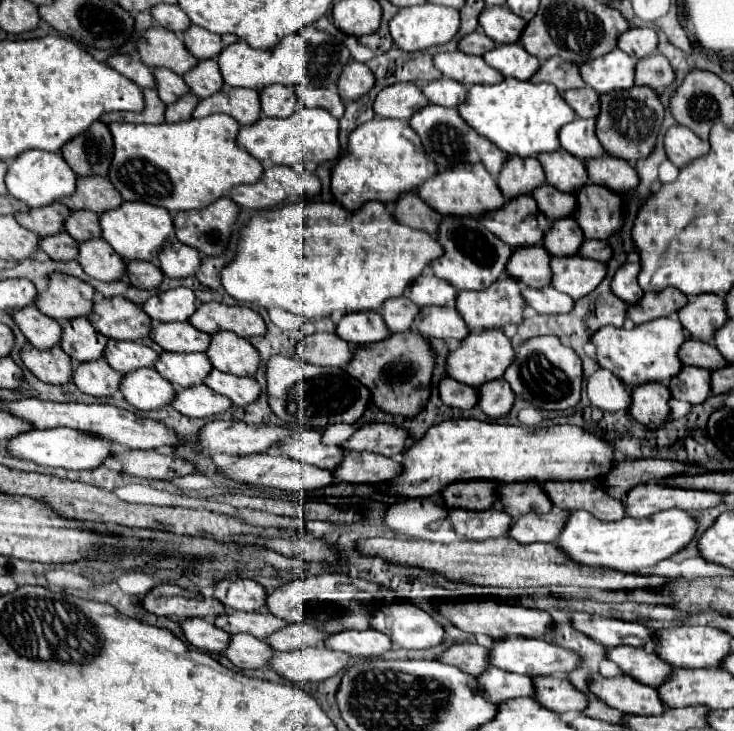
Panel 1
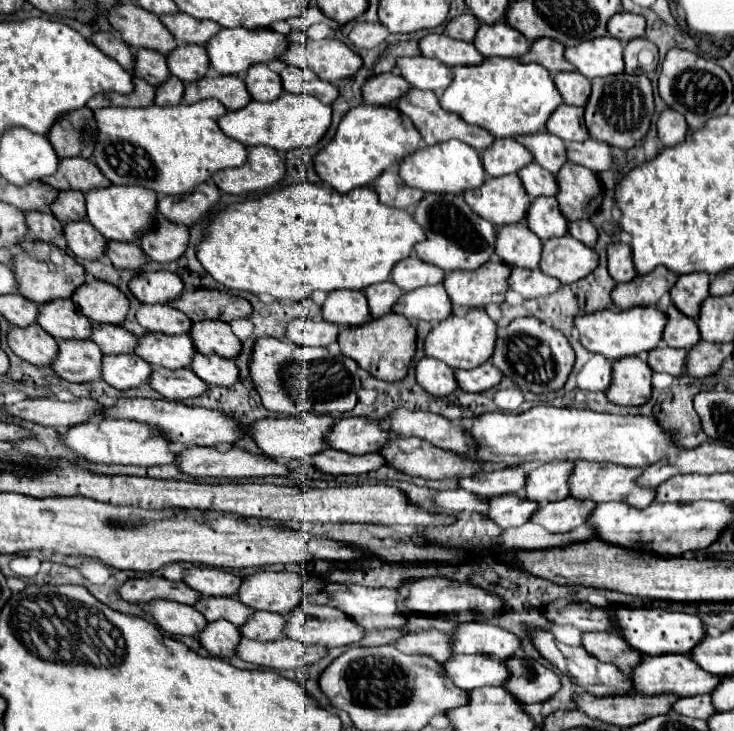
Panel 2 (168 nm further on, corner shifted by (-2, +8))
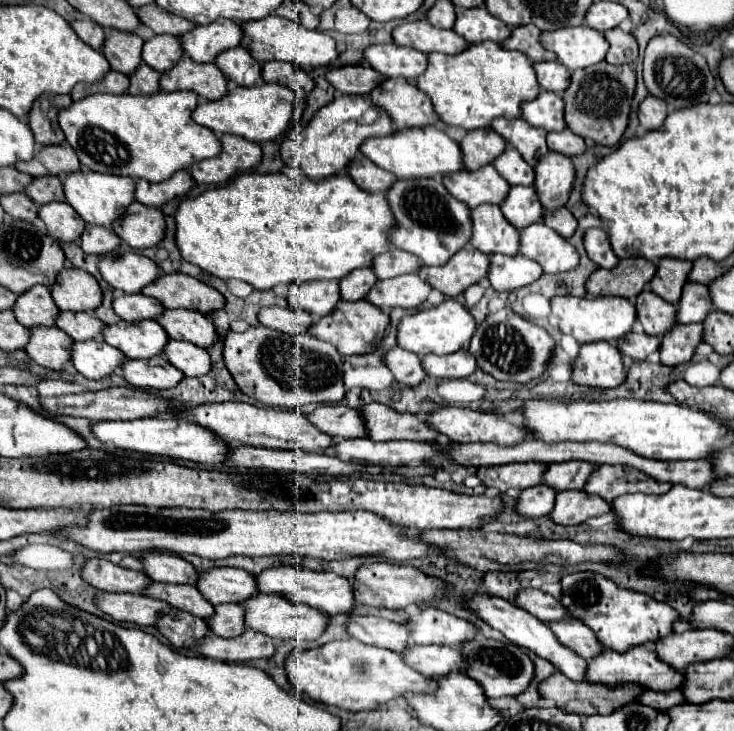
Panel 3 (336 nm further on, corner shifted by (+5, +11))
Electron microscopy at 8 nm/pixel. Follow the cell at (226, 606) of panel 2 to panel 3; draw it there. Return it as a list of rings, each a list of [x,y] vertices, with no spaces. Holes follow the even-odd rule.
[[[153,582],[153,586],[149,586],[149,590],[145,594],[153,596],[157,600],[163,600],[177,610],[189,612],[189,614],[205,618],[205,620],[207,620],[207,616],[213,616],[213,606],[205,600],[205,596],[199,594],[199,590],[195,586]]]

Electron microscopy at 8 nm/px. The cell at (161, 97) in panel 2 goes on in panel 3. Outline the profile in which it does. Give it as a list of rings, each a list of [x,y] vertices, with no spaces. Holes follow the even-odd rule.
[[[147,64],[139,66],[137,72],[131,76],[131,88],[129,88],[129,94],[135,94],[135,96],[141,96],[141,94],[155,94],[159,92],[159,80],[161,80],[161,74],[153,68],[149,68]]]

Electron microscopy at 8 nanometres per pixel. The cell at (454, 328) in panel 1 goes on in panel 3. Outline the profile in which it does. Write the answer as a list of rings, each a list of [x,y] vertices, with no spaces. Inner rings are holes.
[[[403,274],[389,280],[379,280],[371,288],[367,300],[387,314],[393,308],[417,310],[427,302],[431,290],[433,288],[425,284],[417,274]]]

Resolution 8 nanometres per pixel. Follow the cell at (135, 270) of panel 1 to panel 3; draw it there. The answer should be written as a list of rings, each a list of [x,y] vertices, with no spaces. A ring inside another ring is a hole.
[[[87,224],[79,246],[83,248],[85,254],[105,256],[109,252],[115,252],[121,246],[121,238],[111,228],[93,228]]]

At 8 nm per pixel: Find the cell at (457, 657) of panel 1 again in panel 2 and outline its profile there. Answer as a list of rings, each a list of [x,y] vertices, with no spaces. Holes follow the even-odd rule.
[[[430,629],[430,631],[420,631],[420,633],[408,633],[396,641],[396,649],[408,655],[428,655],[438,663],[444,663],[448,655],[452,655],[448,647],[448,635]]]

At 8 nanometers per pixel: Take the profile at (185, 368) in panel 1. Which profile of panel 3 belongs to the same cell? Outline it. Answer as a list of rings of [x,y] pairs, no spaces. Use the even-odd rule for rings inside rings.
[[[119,320],[117,324],[103,330],[103,340],[125,352],[127,358],[145,360],[149,356],[163,354],[165,344],[169,342],[169,334],[161,328],[161,324],[157,324],[157,320],[133,324]]]

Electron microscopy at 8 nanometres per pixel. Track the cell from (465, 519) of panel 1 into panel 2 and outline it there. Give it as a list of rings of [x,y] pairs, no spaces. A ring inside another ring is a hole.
[[[502,495],[502,497],[490,499],[488,503],[490,503],[490,509],[486,517],[496,521],[496,525],[500,525],[502,529],[524,525],[540,507],[540,503],[528,501],[524,495]]]

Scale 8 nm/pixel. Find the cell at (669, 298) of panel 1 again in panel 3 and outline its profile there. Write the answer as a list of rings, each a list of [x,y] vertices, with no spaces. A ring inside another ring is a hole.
[[[641,258],[619,260],[617,268],[603,270],[591,274],[585,288],[589,296],[623,296],[635,300],[635,296],[653,280],[657,272],[657,264]]]

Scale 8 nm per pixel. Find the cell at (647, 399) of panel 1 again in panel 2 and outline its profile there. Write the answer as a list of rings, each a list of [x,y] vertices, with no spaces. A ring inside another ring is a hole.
[[[638,355],[616,359],[612,365],[612,381],[604,395],[616,405],[644,405],[652,395],[652,369]]]

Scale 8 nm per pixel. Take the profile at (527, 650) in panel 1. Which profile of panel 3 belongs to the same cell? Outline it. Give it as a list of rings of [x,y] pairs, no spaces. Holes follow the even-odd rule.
[[[423,608],[421,614],[411,616],[405,624],[413,644],[447,644],[459,648],[465,640],[471,640],[479,634],[479,630],[463,618],[447,614],[437,608]]]

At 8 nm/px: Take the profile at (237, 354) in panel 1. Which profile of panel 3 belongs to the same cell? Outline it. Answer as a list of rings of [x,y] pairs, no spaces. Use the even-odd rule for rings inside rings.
[[[165,310],[157,322],[173,340],[185,340],[201,348],[211,348],[219,340],[215,324],[197,310]]]

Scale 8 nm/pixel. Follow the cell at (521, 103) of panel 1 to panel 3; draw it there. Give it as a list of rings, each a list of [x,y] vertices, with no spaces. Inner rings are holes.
[[[495,42],[473,44],[455,56],[439,52],[429,54],[429,66],[417,78],[417,86],[431,98],[441,122],[465,130],[489,128],[495,118],[521,118],[521,104],[535,100],[541,92],[531,60]]]

